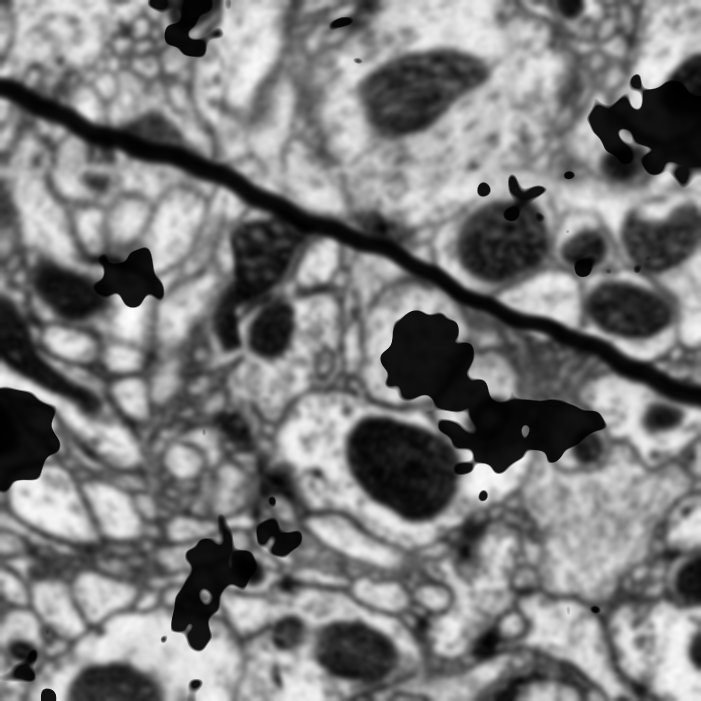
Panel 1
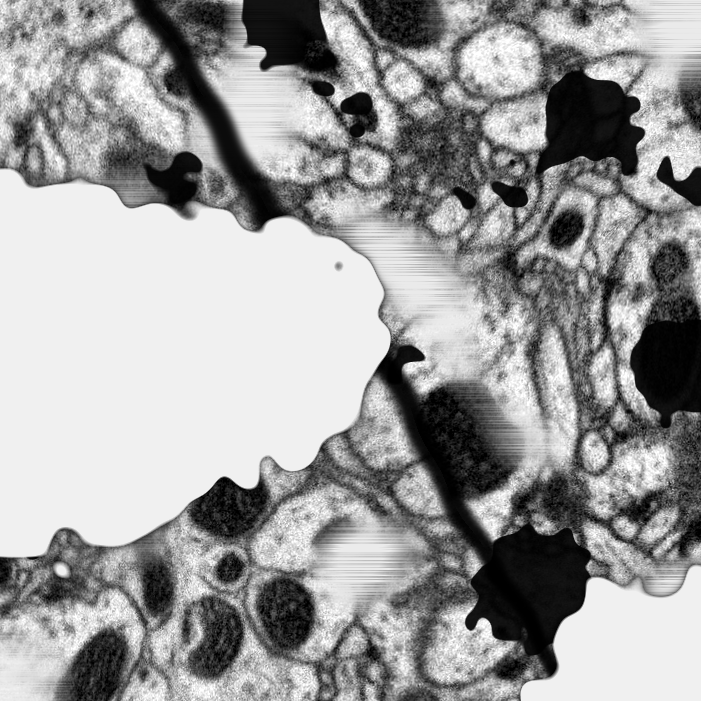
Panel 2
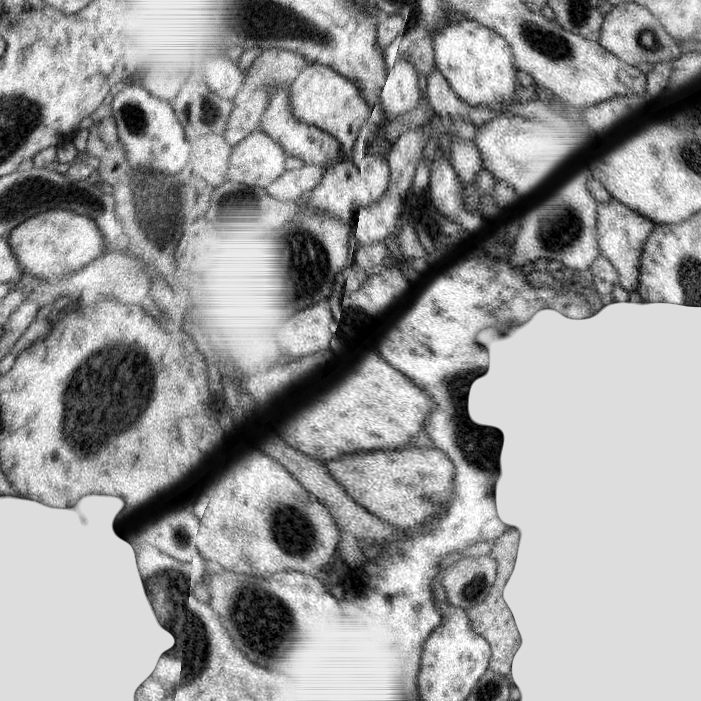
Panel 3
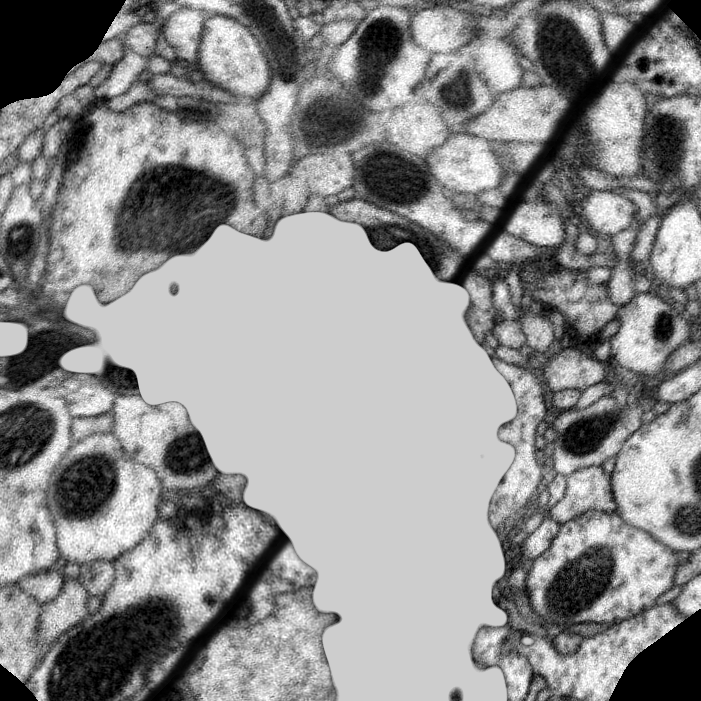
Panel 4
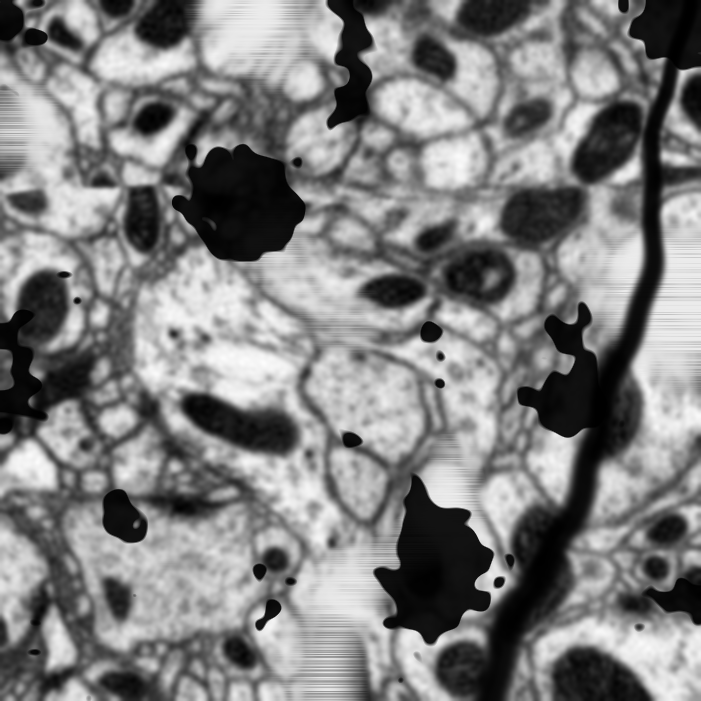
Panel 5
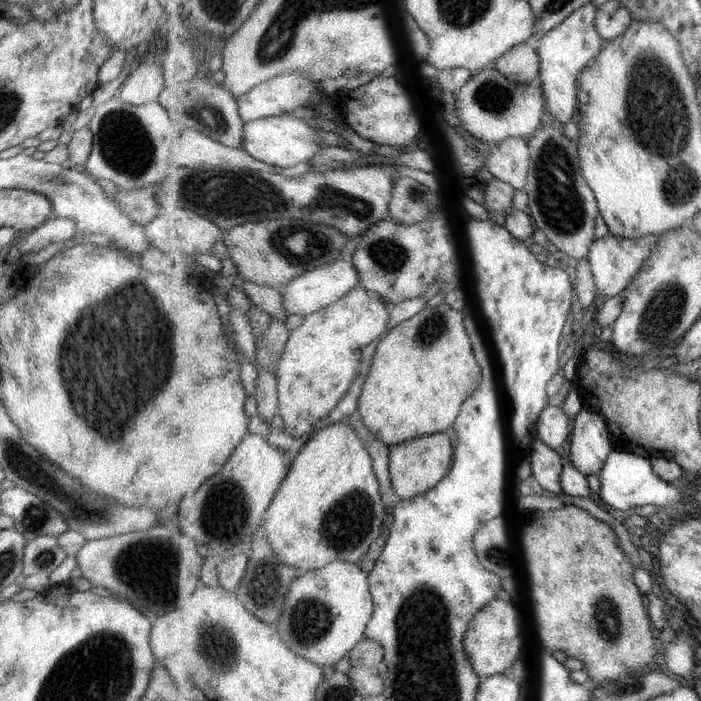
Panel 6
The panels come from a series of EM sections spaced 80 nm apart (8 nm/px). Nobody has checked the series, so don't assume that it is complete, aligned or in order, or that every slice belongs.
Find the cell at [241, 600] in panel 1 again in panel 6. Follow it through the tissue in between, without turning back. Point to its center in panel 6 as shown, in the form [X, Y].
[612, 262]

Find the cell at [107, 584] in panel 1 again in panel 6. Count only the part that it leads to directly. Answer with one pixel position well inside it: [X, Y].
[564, 51]

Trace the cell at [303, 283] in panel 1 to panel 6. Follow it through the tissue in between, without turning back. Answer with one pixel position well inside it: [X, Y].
[317, 289]

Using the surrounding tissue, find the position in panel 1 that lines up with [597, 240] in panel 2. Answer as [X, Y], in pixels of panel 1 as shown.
[263, 598]

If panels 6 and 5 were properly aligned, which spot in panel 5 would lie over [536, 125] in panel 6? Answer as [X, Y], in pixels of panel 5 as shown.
[111, 152]

